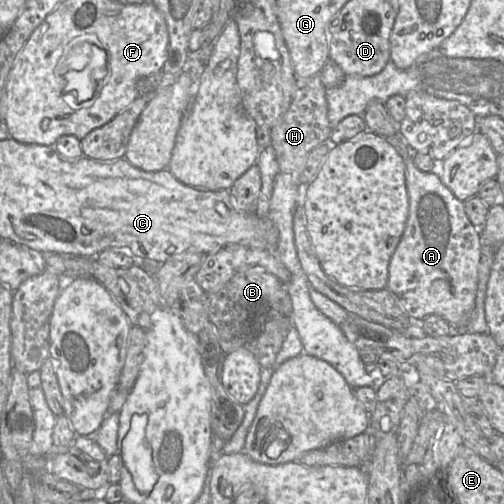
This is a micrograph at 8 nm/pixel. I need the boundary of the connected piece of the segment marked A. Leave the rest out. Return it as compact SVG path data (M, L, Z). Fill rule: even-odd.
M400 125L398 135L387 139L403 158L409 198L405 229L389 263L387 289L397 297L400 306L413 321L422 321L431 314L437 314L446 319L454 330L462 329L475 308L482 253L480 229L466 215L464 202L443 184L436 173L423 172L416 167L406 139L400 133Z

